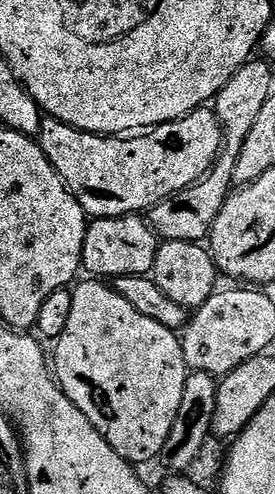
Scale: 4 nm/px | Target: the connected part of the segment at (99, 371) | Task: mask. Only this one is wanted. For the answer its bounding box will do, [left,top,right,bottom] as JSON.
[54,281,190,464]

